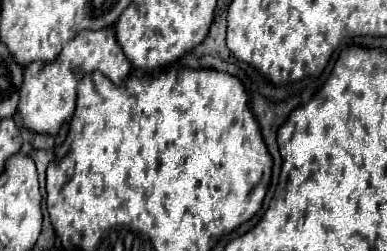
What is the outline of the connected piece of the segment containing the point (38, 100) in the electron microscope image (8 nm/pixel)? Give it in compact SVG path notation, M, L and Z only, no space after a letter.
M104 27L98 31L80 31L80 35L76 35L70 43L62 47L60 55L52 63L34 61L24 69L24 83L20 89L20 103L18 103L22 125L36 133L56 135L62 123L68 121L74 113L78 81L92 71L104 73L112 83L120 83L132 71L132 63L118 47L112 27L110 29Z

